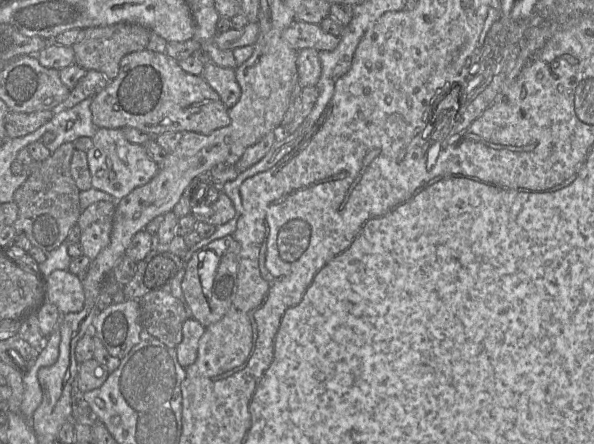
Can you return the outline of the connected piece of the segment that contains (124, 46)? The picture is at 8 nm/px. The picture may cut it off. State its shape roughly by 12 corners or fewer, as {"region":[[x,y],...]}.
{"region":[[136,23],[83,29],[75,63],[118,76],[121,59],[147,49],[151,31]]}

